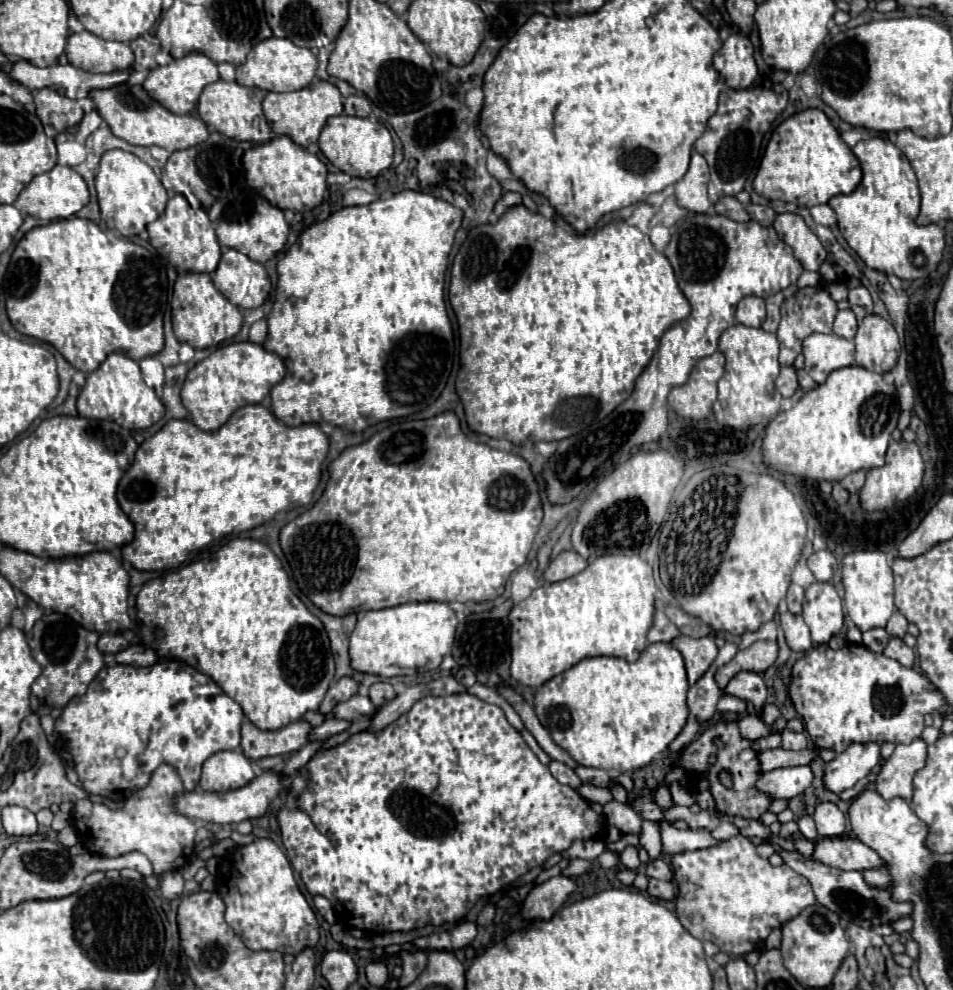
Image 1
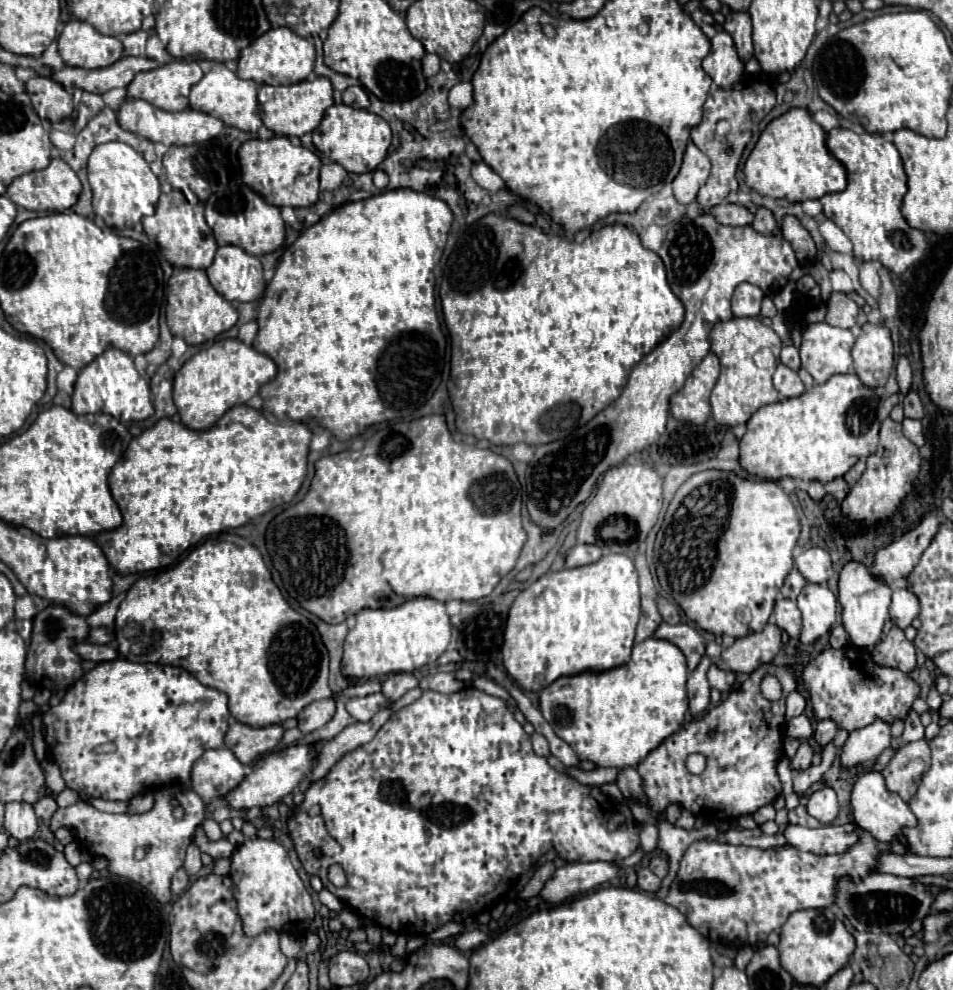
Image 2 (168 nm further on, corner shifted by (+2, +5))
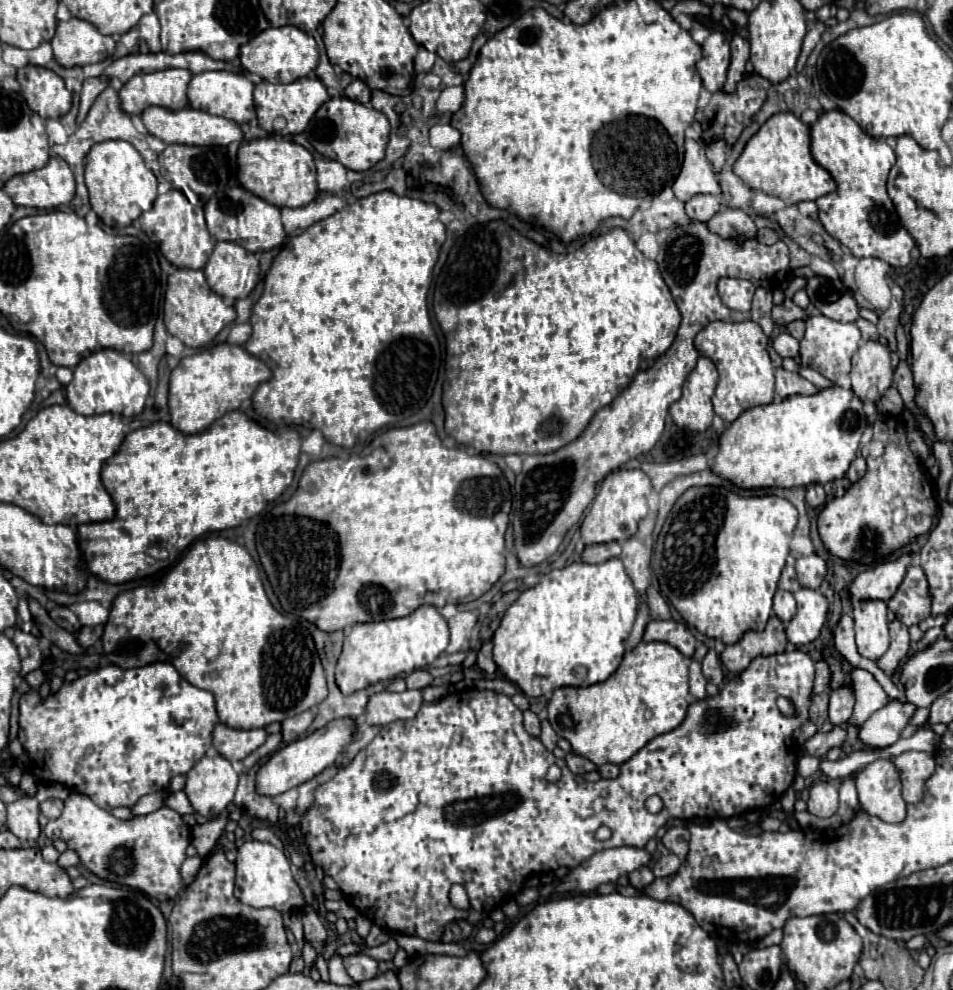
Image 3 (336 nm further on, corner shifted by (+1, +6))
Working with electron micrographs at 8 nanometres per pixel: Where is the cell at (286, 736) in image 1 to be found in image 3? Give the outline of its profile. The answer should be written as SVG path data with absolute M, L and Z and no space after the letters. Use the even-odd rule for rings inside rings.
M218 724L212 732L212 744L216 752L230 762L244 760L250 752L264 744L266 732L264 730L236 730L226 724Z

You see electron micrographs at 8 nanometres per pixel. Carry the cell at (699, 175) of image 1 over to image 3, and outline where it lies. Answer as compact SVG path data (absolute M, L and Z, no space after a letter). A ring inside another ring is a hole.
M686 140L684 164L676 182L672 184L672 190L674 190L674 196L682 202L690 200L696 194L720 196L720 184L700 142Z

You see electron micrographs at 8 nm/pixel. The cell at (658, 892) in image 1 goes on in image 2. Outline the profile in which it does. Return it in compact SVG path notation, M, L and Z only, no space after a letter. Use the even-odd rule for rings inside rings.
M641 867L637 871L637 885L639 889L643 891L649 891L649 893L657 893L661 889L661 879L647 867Z

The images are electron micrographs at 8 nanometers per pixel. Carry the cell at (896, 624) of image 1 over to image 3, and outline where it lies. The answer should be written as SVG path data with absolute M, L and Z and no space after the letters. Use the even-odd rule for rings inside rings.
M910 564L896 594L888 600L888 610L892 610L900 622L912 626L930 616L930 602L932 596L924 570L916 564Z

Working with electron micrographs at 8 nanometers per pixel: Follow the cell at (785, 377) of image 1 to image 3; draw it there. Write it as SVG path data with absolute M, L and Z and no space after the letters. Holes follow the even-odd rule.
M778 368L776 370L776 392L782 398L788 398L794 394L816 394L818 388L806 378L802 378L798 372L788 372L784 368Z

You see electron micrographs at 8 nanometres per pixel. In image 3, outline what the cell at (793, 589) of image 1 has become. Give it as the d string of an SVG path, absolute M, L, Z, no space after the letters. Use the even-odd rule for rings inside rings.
M790 556L786 560L786 566L782 570L782 576L780 576L780 582L778 582L778 588L780 590L788 590L788 592L794 592L800 588L798 580L796 580L796 572L794 572L794 558Z

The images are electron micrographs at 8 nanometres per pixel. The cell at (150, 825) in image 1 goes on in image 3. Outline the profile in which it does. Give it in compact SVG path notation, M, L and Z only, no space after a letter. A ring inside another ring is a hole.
M70 792L70 796L64 800L62 816L56 820L50 820L44 828L44 834L52 840L56 838L64 840L66 846L78 854L80 864L86 866L94 876L102 880L112 880L118 884L124 882L122 886L136 888L154 900L170 900L170 898L176 898L180 890L184 890L180 866L186 860L186 848L190 844L190 826L182 820L180 814L176 814L168 806L162 806L160 810L146 816L120 820L120 818L114 818L110 812L98 808L86 794ZM116 848L130 848L134 852L134 868L132 868L130 852L116 850ZM108 868L120 876L128 874L130 870L132 874L128 874L126 878L120 878L112 874Z

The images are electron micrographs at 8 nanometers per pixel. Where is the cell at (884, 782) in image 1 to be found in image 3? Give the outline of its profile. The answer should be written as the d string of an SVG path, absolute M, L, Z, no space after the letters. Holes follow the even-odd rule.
M904 752L894 758L896 768L900 768L902 796L906 802L920 802L924 798L926 782L934 774L934 756L928 752Z

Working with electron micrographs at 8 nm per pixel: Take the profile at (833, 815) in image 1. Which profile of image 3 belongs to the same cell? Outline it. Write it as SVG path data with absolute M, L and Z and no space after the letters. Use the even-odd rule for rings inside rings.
M816 782L810 788L810 800L808 800L808 812L818 818L830 818L838 810L838 788L828 782Z

